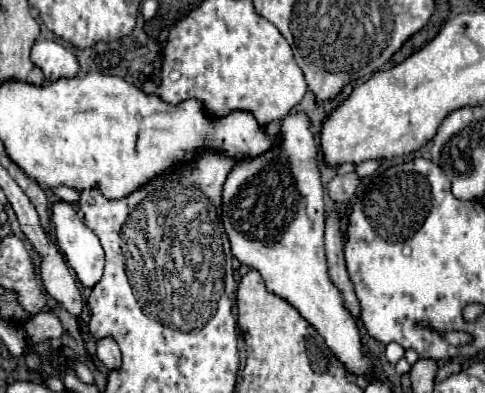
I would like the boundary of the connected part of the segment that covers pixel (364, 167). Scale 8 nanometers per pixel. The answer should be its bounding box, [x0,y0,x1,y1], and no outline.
[355,160,382,178]

